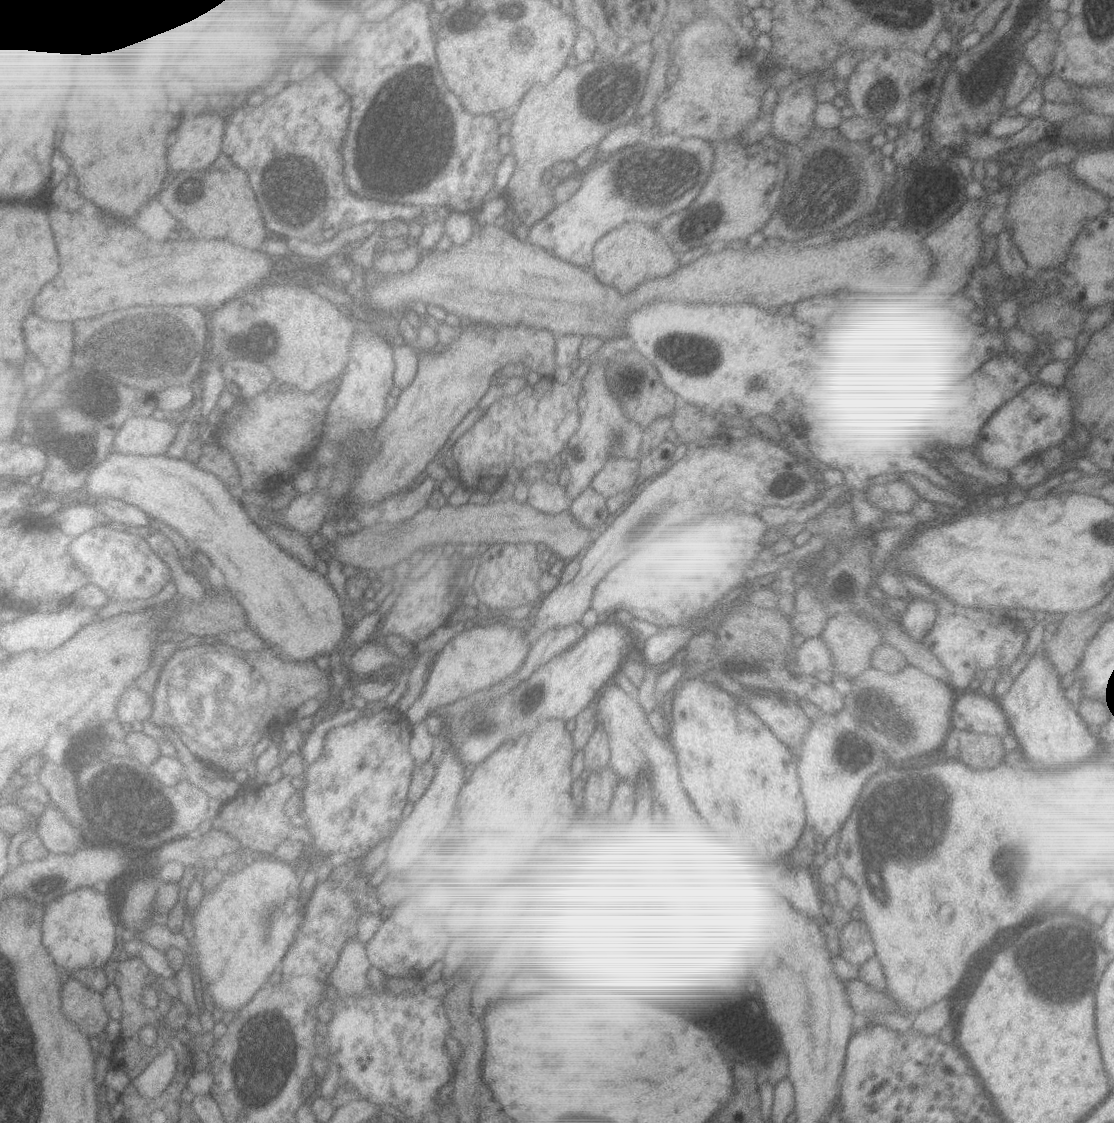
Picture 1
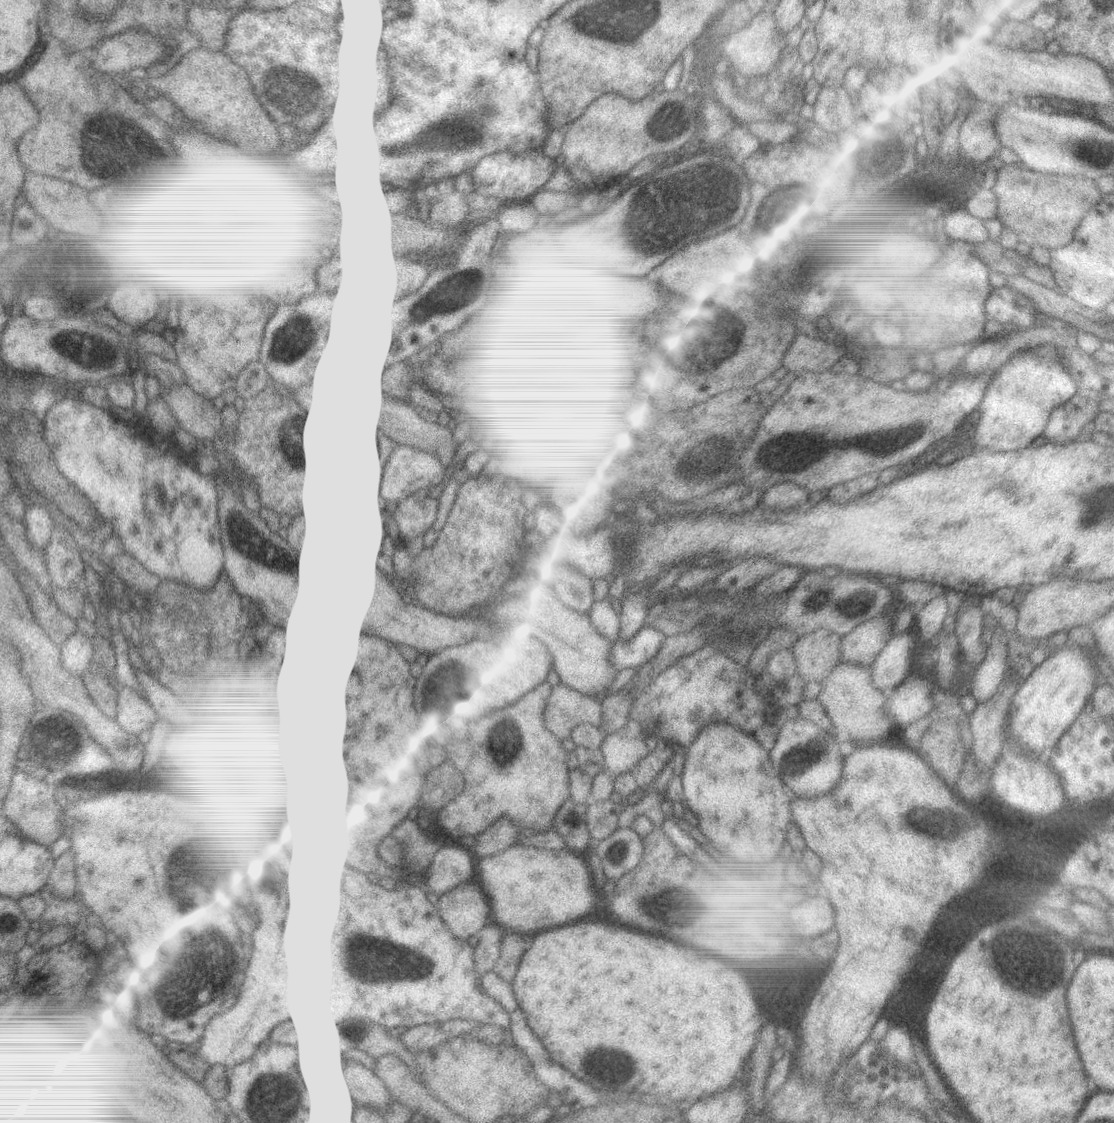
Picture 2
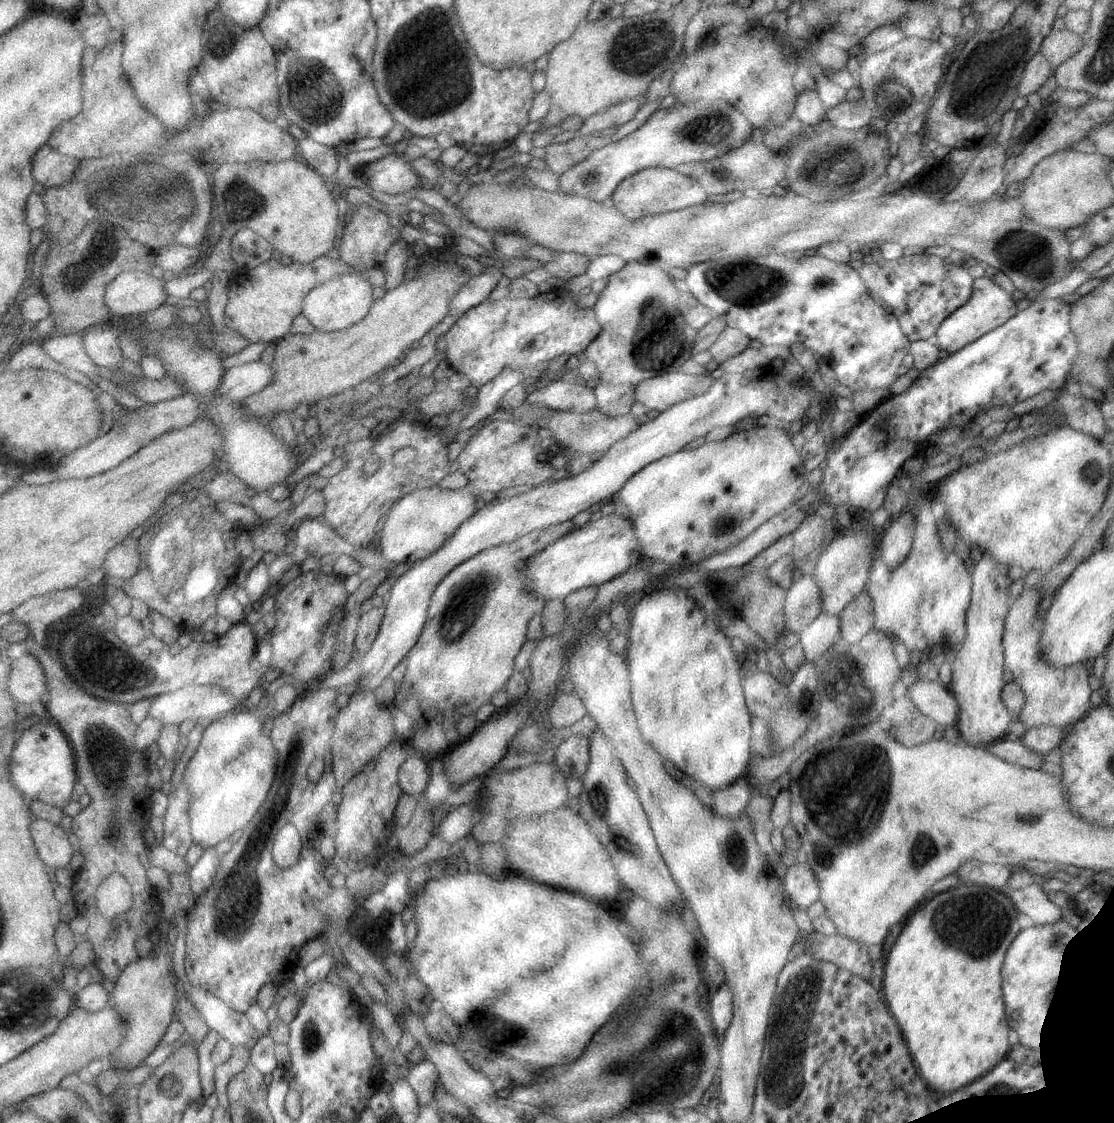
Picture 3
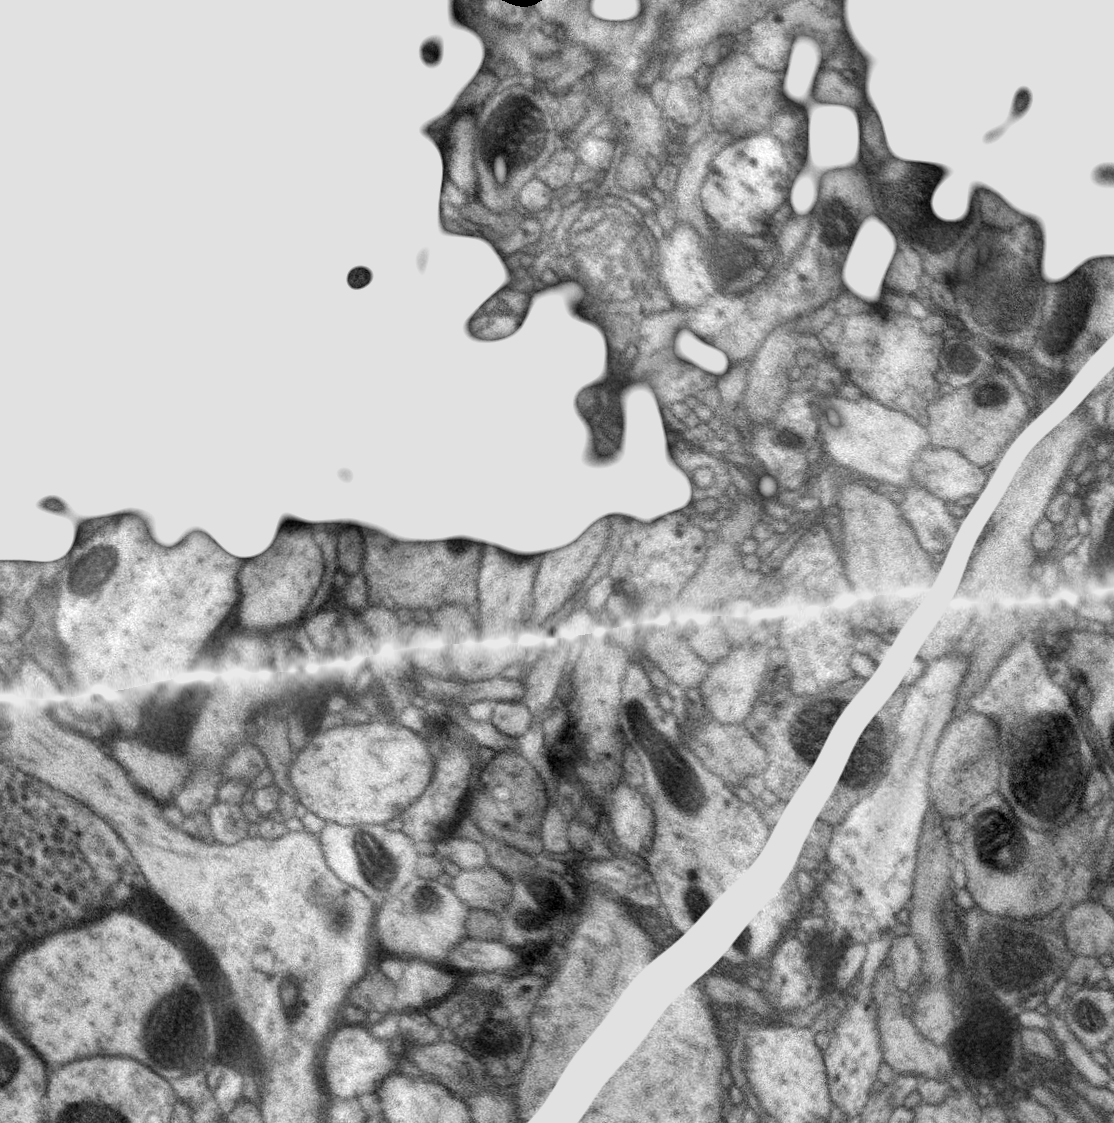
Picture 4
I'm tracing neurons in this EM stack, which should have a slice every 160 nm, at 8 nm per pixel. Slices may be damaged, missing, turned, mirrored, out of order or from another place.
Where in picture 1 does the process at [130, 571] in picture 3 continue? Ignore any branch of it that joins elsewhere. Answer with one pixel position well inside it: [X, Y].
[134, 706]

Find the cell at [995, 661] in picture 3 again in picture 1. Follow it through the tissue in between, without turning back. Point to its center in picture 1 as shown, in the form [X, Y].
[1052, 734]

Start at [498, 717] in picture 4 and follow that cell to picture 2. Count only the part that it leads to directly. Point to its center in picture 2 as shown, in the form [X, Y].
[625, 654]

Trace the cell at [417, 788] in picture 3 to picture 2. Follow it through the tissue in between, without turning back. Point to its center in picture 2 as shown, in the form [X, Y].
[452, 867]

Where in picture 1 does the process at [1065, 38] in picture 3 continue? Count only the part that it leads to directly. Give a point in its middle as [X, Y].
[1039, 50]

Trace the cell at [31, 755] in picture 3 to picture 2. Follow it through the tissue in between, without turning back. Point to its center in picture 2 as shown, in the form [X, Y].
[9, 865]

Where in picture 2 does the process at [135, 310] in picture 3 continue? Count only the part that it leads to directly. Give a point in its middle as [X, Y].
[134, 302]

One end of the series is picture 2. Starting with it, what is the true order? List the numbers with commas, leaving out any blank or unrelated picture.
2, 4, 1, 3

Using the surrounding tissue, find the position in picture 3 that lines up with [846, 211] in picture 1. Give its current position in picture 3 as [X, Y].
[855, 179]

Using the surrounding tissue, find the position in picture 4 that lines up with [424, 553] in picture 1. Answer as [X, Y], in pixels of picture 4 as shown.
[728, 481]

